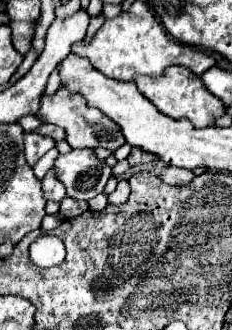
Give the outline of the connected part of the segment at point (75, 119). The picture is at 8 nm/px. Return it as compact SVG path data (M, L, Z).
M59 85L55 95L43 93L41 105L39 105L39 111L37 111L37 119L41 119L43 123L59 125L61 129L65 129L65 141L71 147L89 147L89 149L107 147L107 149L115 151L117 147L121 147L125 143L125 137L117 129L115 121L105 117L99 109L85 105L85 97L77 97L77 93L69 93L63 85Z

